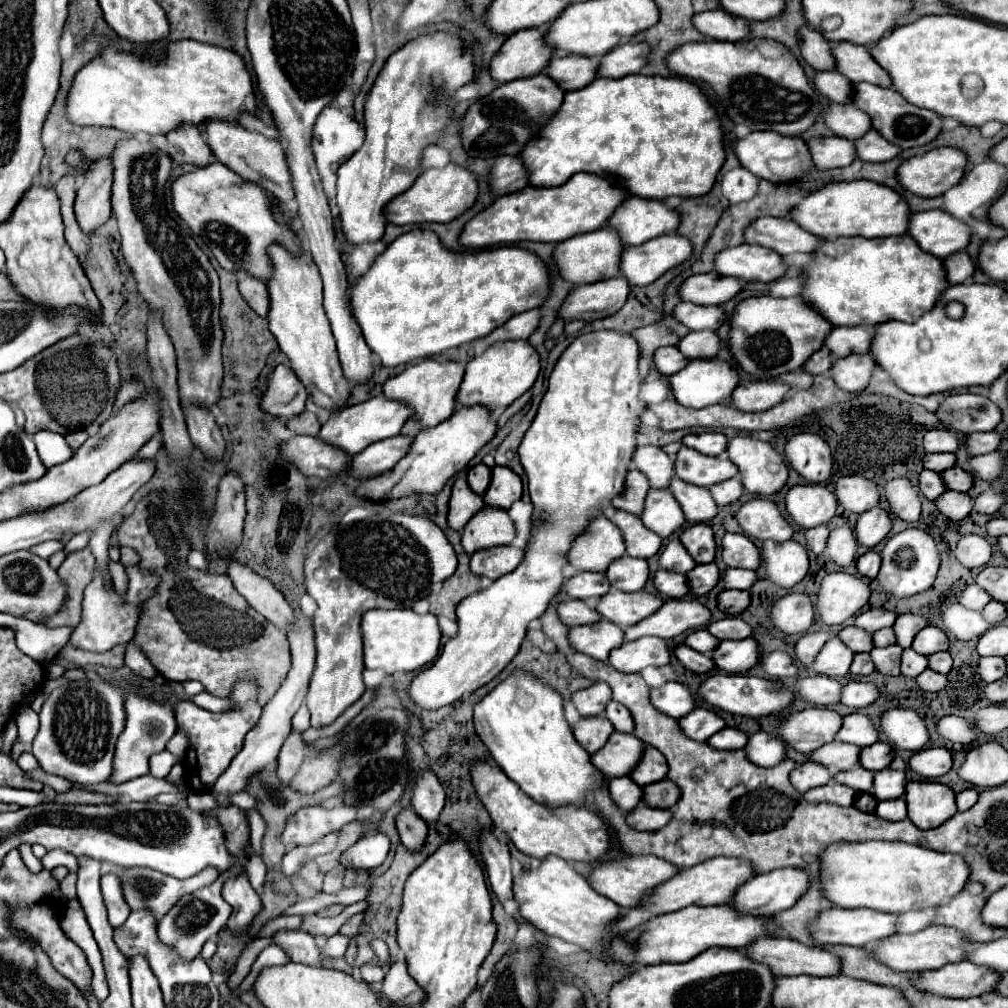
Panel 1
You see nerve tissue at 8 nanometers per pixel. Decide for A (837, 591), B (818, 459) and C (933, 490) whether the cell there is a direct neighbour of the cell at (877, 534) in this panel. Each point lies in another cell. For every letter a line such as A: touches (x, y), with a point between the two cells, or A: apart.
A: apart
B: apart
C: apart

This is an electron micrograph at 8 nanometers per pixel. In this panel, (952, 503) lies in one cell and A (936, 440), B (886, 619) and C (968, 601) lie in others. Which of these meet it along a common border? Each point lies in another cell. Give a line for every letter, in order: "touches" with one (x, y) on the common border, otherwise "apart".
A: apart
B: apart
C: apart

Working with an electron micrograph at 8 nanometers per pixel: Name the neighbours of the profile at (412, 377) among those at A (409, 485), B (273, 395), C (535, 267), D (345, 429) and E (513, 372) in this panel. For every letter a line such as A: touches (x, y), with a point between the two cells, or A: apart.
A: touches (436, 424)
B: apart
C: touches (422, 359)
D: touches (404, 403)
E: touches (459, 387)

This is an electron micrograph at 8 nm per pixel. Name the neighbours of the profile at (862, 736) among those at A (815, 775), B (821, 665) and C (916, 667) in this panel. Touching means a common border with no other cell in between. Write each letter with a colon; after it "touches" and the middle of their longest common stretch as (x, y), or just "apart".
A: apart
B: apart
C: apart

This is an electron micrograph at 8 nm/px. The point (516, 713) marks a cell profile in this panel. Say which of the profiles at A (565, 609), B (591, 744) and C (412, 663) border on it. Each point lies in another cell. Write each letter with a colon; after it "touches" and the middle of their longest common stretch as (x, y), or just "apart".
A: apart
B: touches (578, 743)
C: apart

